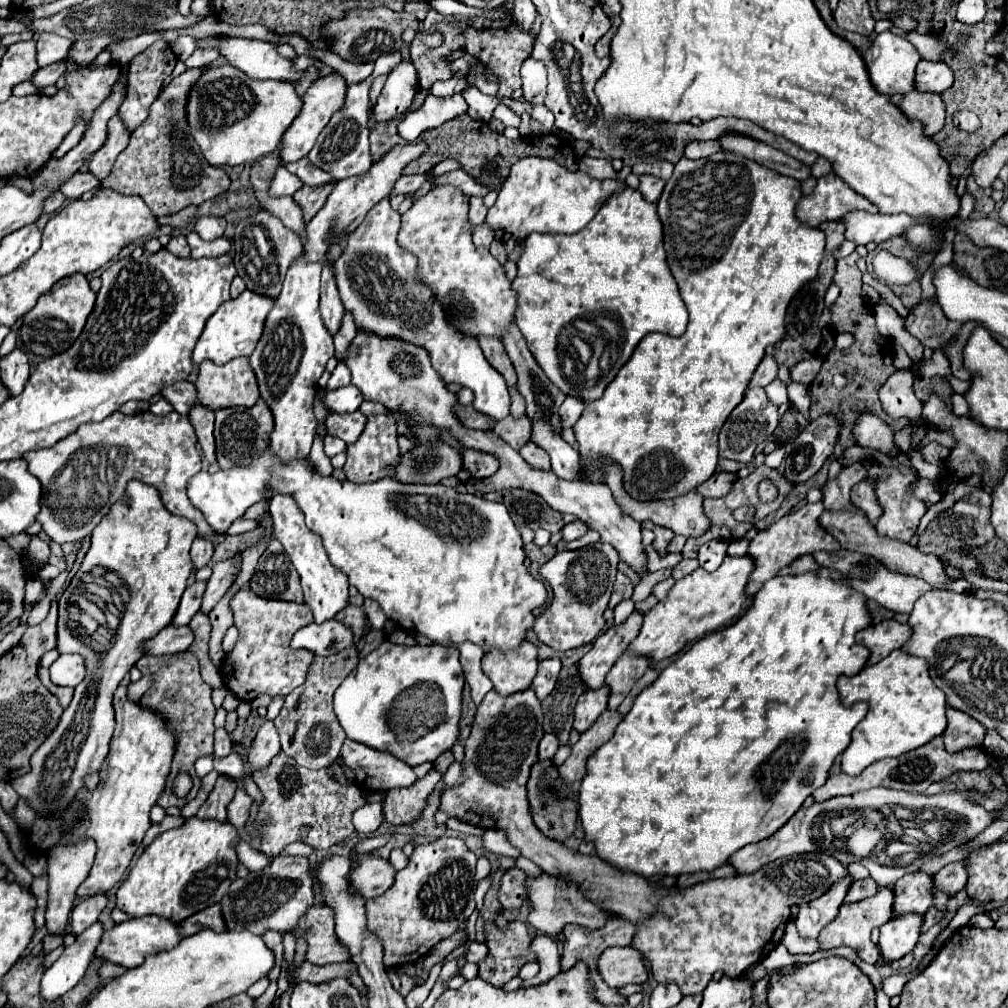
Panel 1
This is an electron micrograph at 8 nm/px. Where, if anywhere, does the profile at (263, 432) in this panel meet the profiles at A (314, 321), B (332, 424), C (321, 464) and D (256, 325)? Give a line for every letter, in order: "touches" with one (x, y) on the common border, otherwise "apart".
A: touches (272, 416)
B: apart
C: apart
D: apart

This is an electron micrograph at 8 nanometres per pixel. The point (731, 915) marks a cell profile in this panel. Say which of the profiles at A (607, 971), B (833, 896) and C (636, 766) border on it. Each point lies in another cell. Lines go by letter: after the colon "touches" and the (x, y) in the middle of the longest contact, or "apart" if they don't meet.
A: touches (643, 958)
B: touches (825, 892)
C: touches (621, 868)

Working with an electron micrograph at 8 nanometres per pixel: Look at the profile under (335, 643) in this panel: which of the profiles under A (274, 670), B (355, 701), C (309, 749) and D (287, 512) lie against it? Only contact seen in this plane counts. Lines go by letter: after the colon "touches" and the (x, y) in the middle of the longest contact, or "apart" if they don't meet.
A: touches (297, 648)
B: apart
C: touches (335, 652)
D: touches (324, 621)

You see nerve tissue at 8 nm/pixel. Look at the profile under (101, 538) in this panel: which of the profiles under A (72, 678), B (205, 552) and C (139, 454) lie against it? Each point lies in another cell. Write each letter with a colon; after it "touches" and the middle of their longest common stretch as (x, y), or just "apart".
A: touches (85, 665)
B: touches (189, 553)
C: touches (160, 498)

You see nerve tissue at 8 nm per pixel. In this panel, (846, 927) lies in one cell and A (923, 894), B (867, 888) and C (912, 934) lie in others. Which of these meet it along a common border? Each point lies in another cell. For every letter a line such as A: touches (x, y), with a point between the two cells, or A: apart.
A: touches (893, 900)
B: touches (862, 899)
C: touches (879, 952)

